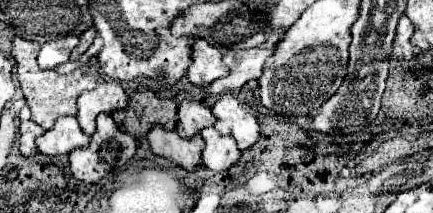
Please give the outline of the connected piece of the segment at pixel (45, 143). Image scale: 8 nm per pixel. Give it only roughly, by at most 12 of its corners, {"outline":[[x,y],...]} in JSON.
{"outline":[[58,117],[36,139],[44,155],[64,155],[86,147],[90,137],[76,117]]}

